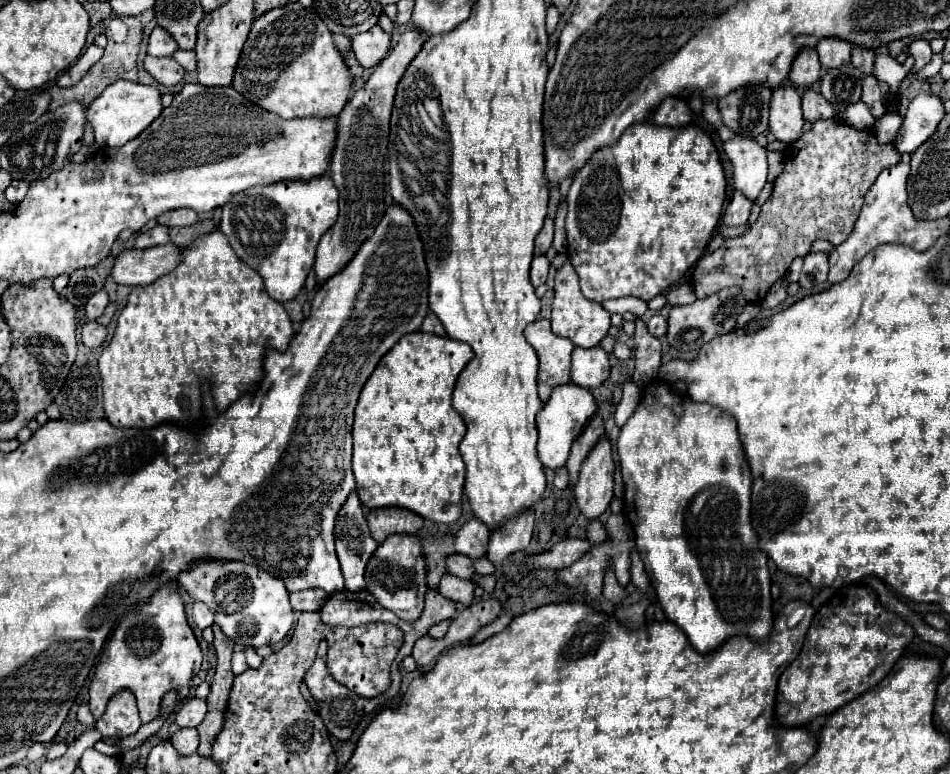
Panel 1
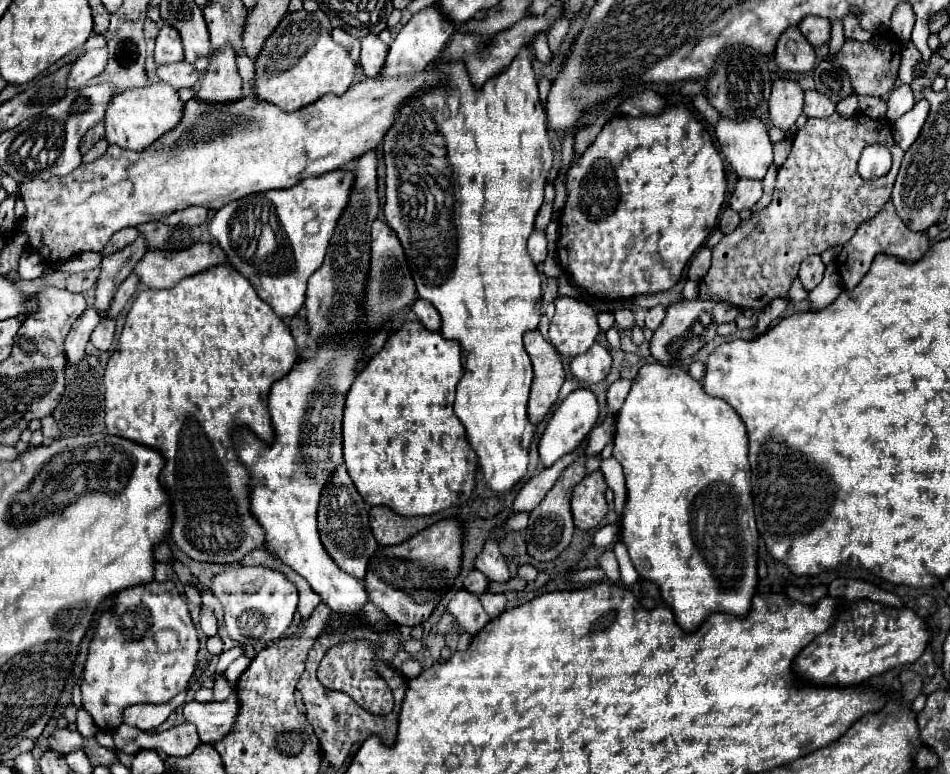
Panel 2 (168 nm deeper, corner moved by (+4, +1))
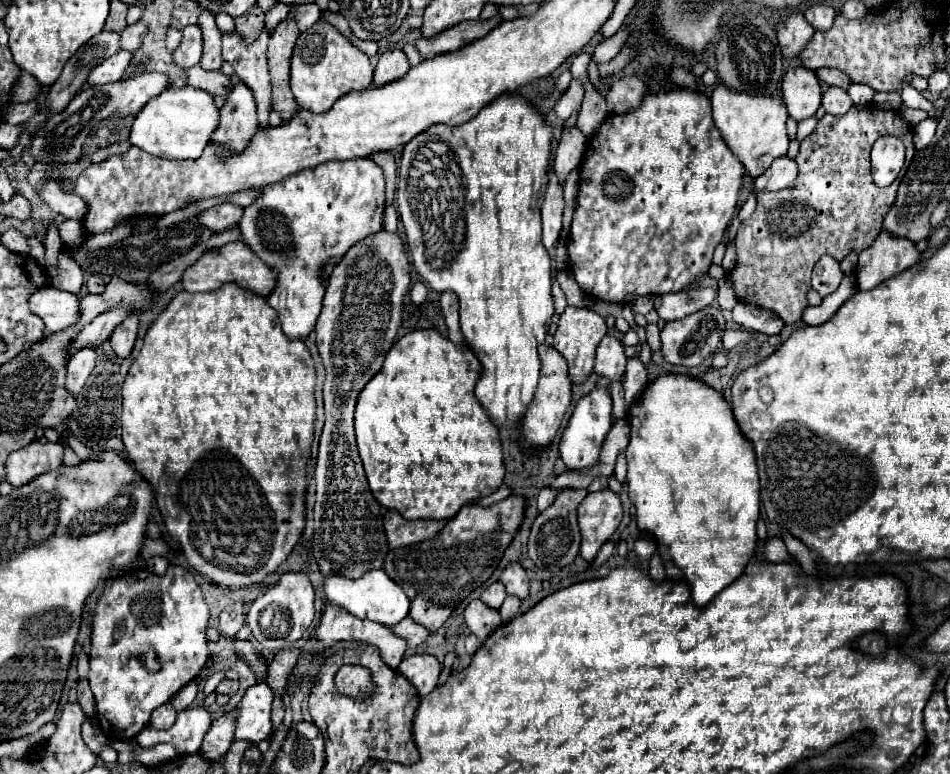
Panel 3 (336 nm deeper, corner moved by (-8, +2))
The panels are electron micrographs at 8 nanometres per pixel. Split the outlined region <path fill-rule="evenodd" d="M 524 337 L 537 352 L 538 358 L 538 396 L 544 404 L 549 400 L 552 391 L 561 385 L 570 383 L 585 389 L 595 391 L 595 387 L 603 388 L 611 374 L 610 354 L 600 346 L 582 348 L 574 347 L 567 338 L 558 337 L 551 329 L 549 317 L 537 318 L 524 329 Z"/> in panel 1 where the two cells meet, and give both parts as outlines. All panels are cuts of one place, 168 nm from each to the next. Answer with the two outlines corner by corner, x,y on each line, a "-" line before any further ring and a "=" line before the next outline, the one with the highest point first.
549,317
537,318
524,329
524,337
537,352
538,396
544,404
552,391
561,385
571,383
571,362
573,343
558,337
551,329
=
600,346
582,348
574,347
571,362
571,383
585,389
595,391
595,387
603,388
604,383
611,374
610,354

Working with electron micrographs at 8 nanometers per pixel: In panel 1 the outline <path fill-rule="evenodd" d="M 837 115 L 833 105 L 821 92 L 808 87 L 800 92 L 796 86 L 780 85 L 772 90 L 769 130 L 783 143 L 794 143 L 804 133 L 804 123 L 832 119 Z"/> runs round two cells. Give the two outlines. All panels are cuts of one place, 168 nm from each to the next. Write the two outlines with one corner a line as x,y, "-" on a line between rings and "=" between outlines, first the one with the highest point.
780,85
772,90
769,130
783,143
794,143
804,133
806,122
802,112
802,94
793,85
=
808,87
802,94
802,112
804,120
815,123
822,119
832,119
837,115
833,105
823,97
821,92

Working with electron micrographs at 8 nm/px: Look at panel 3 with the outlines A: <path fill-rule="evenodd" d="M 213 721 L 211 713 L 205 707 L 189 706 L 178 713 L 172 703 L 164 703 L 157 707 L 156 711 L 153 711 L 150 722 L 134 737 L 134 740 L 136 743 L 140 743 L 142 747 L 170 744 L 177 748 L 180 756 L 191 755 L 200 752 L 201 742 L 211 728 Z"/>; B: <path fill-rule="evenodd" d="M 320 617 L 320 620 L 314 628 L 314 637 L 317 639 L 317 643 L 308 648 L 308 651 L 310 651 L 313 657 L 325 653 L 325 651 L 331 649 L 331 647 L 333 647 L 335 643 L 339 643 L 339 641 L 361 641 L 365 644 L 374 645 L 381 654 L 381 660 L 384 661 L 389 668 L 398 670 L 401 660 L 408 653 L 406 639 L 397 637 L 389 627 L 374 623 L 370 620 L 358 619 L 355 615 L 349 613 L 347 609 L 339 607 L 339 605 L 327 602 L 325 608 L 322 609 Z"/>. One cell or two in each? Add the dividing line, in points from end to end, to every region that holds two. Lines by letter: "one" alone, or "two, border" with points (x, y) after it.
A: two, border (178, 713), (174, 722), (166, 729), (156, 728), (149, 723)
B: one

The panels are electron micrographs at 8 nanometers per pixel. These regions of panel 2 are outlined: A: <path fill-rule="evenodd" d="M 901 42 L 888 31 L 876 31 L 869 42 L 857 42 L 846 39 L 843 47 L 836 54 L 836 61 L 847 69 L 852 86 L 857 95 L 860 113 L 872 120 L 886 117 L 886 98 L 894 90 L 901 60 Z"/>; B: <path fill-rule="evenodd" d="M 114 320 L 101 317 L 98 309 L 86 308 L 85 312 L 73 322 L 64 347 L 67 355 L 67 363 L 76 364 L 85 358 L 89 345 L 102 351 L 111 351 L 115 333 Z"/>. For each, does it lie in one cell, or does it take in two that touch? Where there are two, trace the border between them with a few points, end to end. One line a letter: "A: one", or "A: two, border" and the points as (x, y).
A: two, border (857, 95), (866, 94), (883, 96), (885, 98)
B: two, border (101, 317), (89, 335), (90, 344)

